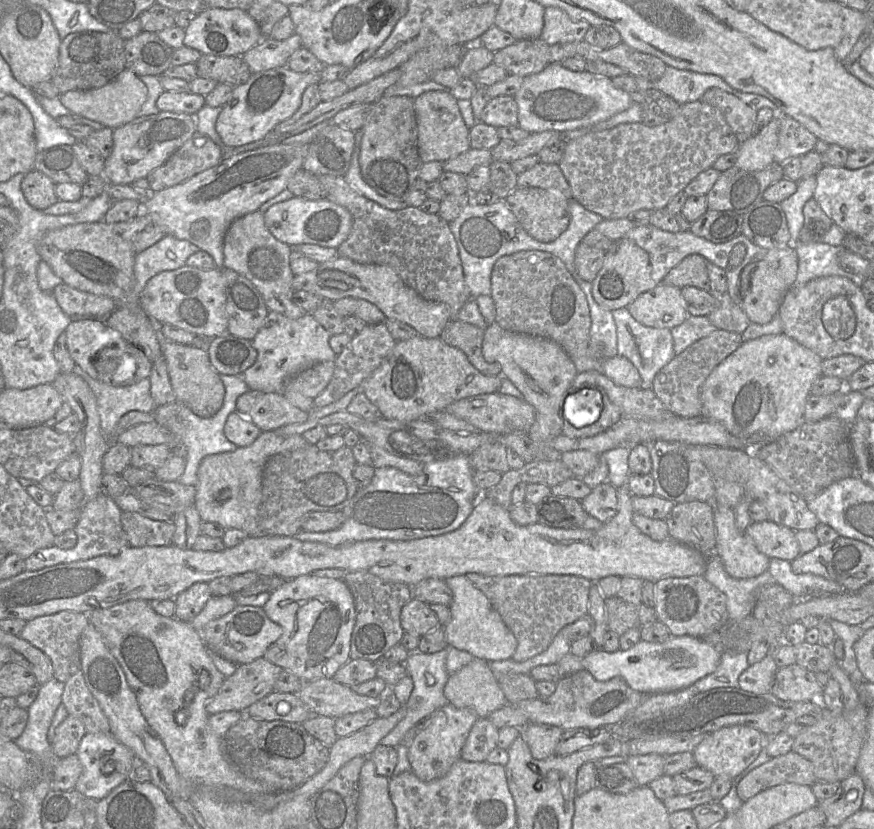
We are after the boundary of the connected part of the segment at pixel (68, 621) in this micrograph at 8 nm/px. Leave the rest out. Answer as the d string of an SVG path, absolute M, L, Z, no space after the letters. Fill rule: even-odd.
M60 611L28 621L20 637L43 651L49 657L54 671L54 678L65 683L72 675L81 670L80 638L89 623L88 614Z

